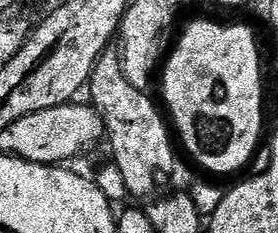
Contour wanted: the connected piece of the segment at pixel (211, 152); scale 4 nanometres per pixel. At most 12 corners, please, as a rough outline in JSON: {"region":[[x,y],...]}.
{"region":[[241,23],[191,24],[161,83],[217,175],[261,139],[261,55]]}

